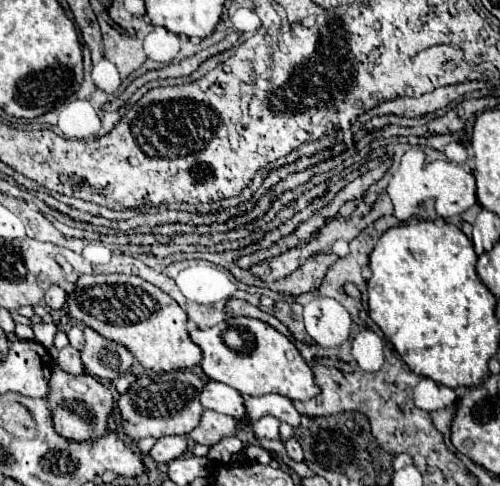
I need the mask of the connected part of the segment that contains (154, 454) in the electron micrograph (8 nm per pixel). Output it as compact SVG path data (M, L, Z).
M172 435L172 437L162 437L154 443L154 447L150 449L150 457L156 461L156 463L168 463L180 455L184 455L186 451L186 437L178 437L178 435Z

